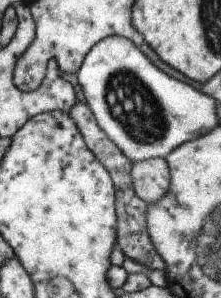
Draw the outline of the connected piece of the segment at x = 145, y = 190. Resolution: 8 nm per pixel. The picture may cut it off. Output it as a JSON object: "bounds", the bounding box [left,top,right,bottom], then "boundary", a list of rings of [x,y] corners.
{"bounds":[129,157,169,204],"boundary":[[[160,157],[131,163],[129,170],[133,191],[146,204],[165,198],[169,185],[169,168]]]}

